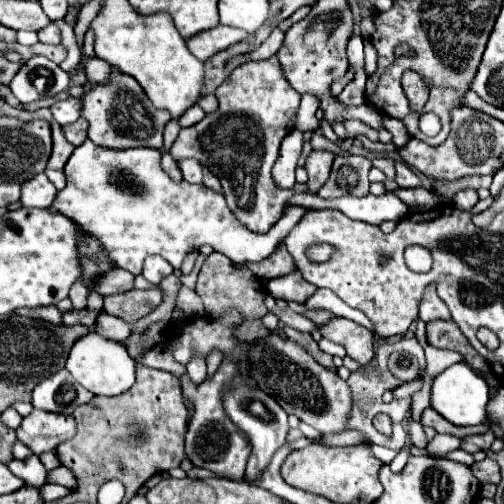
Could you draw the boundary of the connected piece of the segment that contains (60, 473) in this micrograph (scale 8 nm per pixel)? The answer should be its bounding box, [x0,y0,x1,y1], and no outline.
[48,465,76,489]

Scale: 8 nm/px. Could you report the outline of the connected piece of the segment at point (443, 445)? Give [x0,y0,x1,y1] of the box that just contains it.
[428,435,462,455]

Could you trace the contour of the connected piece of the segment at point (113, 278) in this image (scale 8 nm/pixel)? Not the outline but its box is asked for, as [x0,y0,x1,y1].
[90,269,134,295]

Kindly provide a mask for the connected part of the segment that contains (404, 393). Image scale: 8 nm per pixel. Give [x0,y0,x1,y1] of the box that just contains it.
[393,379,422,399]

